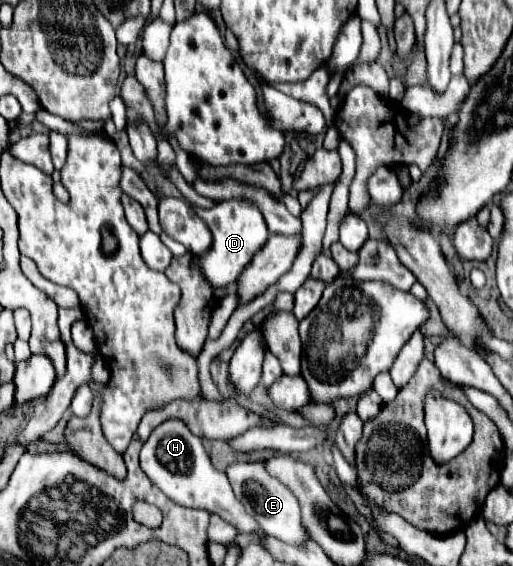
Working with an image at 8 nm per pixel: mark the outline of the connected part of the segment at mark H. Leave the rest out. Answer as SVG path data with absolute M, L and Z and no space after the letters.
M168 418L168 422L152 430L148 442L142 446L140 452L140 468L176 504L186 508L202 508L208 510L210 514L218 514L230 524L234 524L240 532L254 530L258 532L258 536L264 534L256 524L256 520L250 514L246 514L244 506L232 494L228 476L212 466L202 446L202 438L192 434L192 430L188 430L188 426L184 426L184 422L180 422L178 418Z

